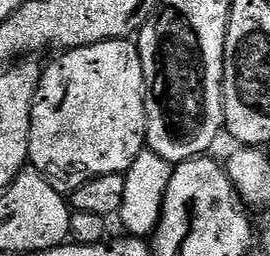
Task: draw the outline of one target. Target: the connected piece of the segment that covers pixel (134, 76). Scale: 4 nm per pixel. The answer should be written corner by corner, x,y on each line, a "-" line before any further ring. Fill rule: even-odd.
130,38
72,48
59,56
62,56
59,60
43,67
34,95
29,163
33,171
45,176
57,192
69,194
97,176
117,172
125,174
147,147
146,79
138,45

